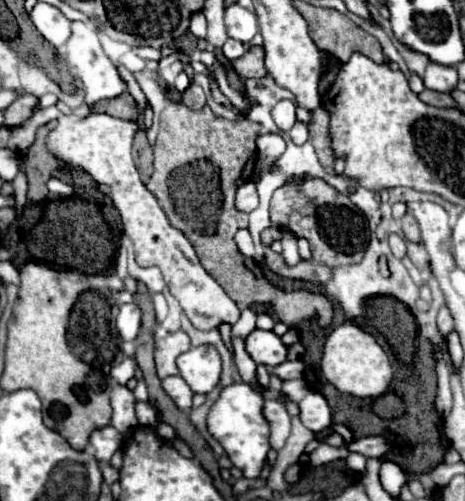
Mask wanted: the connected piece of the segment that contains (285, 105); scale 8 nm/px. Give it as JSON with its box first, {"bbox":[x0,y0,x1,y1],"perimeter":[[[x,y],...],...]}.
{"bbox":[273,100,297,132],"perimeter":[[[281,100],[275,108],[273,108],[273,120],[275,124],[287,132],[293,128],[293,124],[297,122],[297,116],[295,116],[295,104],[291,100]]]}

